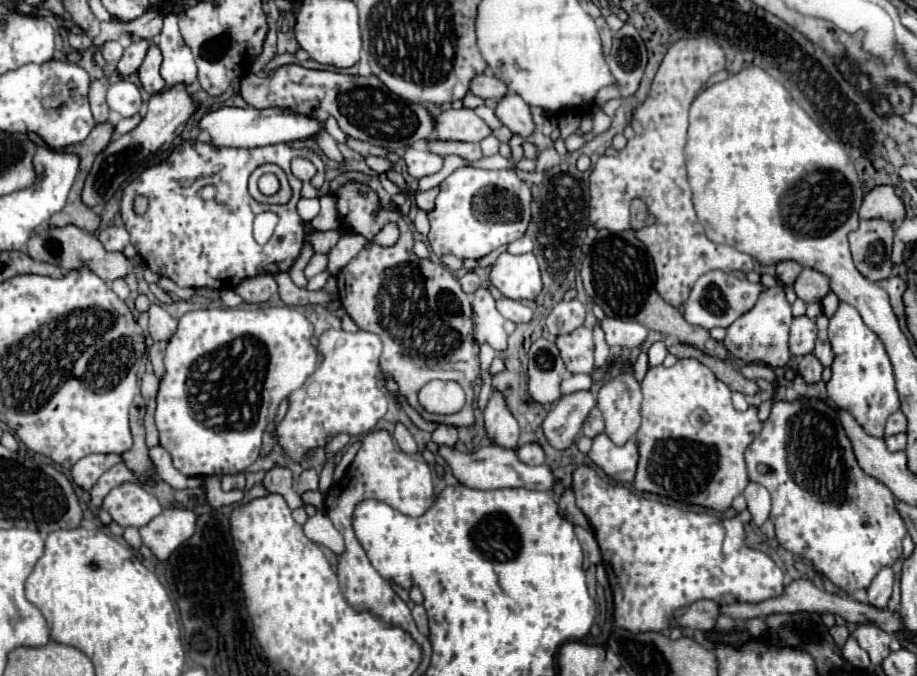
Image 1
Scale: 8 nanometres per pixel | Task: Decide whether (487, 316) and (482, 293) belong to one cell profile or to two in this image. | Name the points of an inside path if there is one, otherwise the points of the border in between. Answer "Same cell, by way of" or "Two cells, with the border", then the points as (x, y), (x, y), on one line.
Same cell, by way of (477, 299)

